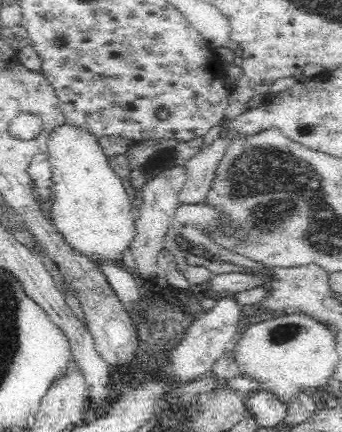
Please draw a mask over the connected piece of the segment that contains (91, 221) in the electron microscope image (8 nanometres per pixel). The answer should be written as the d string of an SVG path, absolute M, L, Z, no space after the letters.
M68 119L57 125L52 131L47 142L47 152L53 170L54 182L56 183L56 196L52 208L54 220L51 222L63 239L77 251L94 261L101 257L119 260L123 251L129 247L135 235L134 222L136 211L133 210L133 201L123 185L120 175L113 169L105 149L99 143L99 136L95 136L89 128L71 124Z

